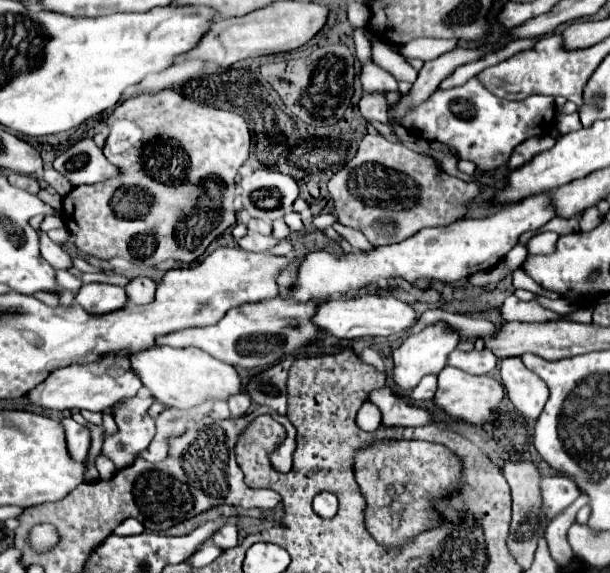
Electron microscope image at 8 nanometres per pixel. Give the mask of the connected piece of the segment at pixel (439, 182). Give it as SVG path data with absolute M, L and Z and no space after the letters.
M369 133L363 137L357 155L339 173L333 175L327 189L333 197L335 215L339 223L363 231L365 237L371 241L371 245L387 245L393 241L403 241L415 235L419 229L449 225L465 215L465 203L479 193L479 187L475 183L465 183L457 177L439 171L431 157L413 153L403 145L393 145L385 141L381 135L369 135Z

